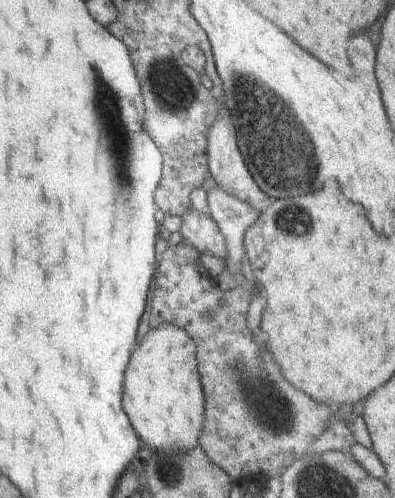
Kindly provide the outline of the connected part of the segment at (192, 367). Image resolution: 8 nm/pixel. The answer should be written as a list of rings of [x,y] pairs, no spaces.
[[[173,323],[150,328],[134,348],[122,386],[122,408],[140,440],[175,453],[198,446],[205,412],[203,385],[197,370],[196,344],[183,329]]]

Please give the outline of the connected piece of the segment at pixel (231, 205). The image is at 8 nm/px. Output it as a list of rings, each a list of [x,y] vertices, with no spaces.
[[[217,186],[207,194],[207,210],[210,218],[216,224],[219,232],[225,241],[225,250],[227,256],[225,257],[225,270],[232,275],[241,273],[241,263],[246,258],[243,239],[245,233],[257,222],[259,218],[259,210],[251,206],[243,199],[238,199],[233,193],[227,192],[223,187]]]

